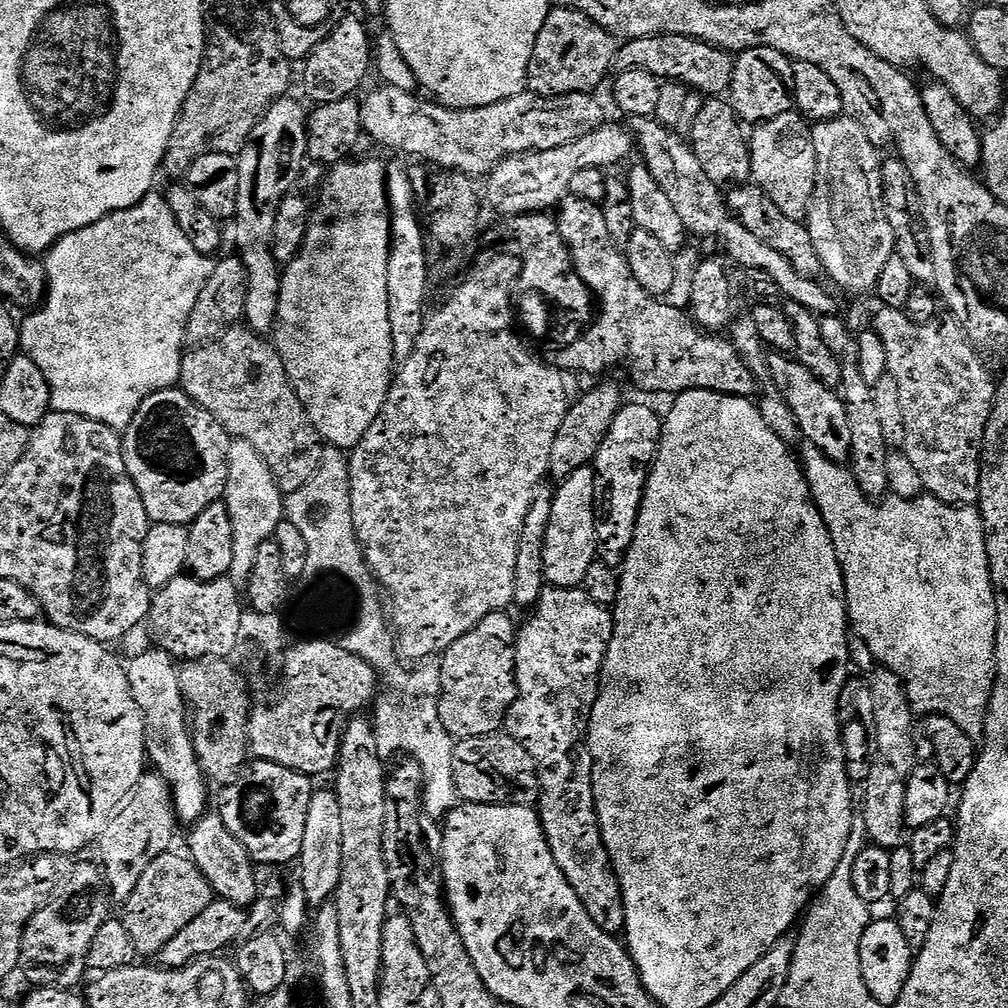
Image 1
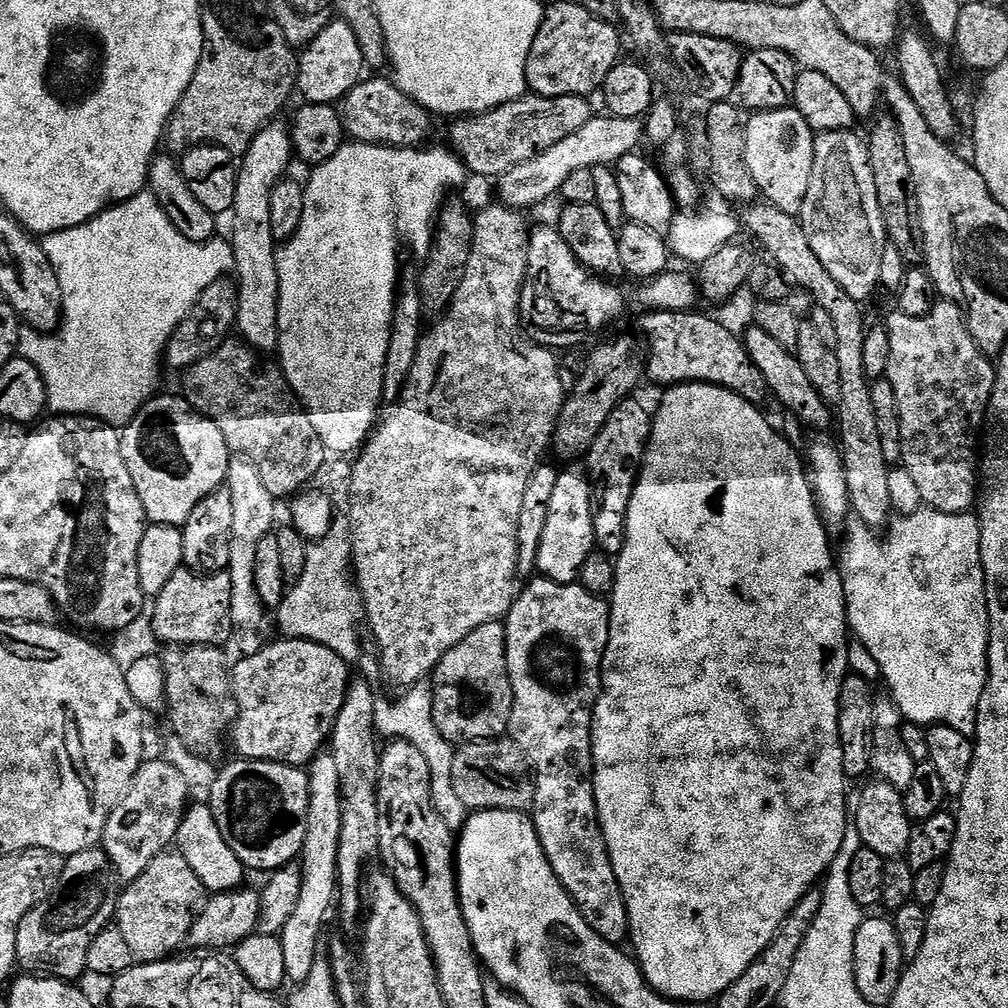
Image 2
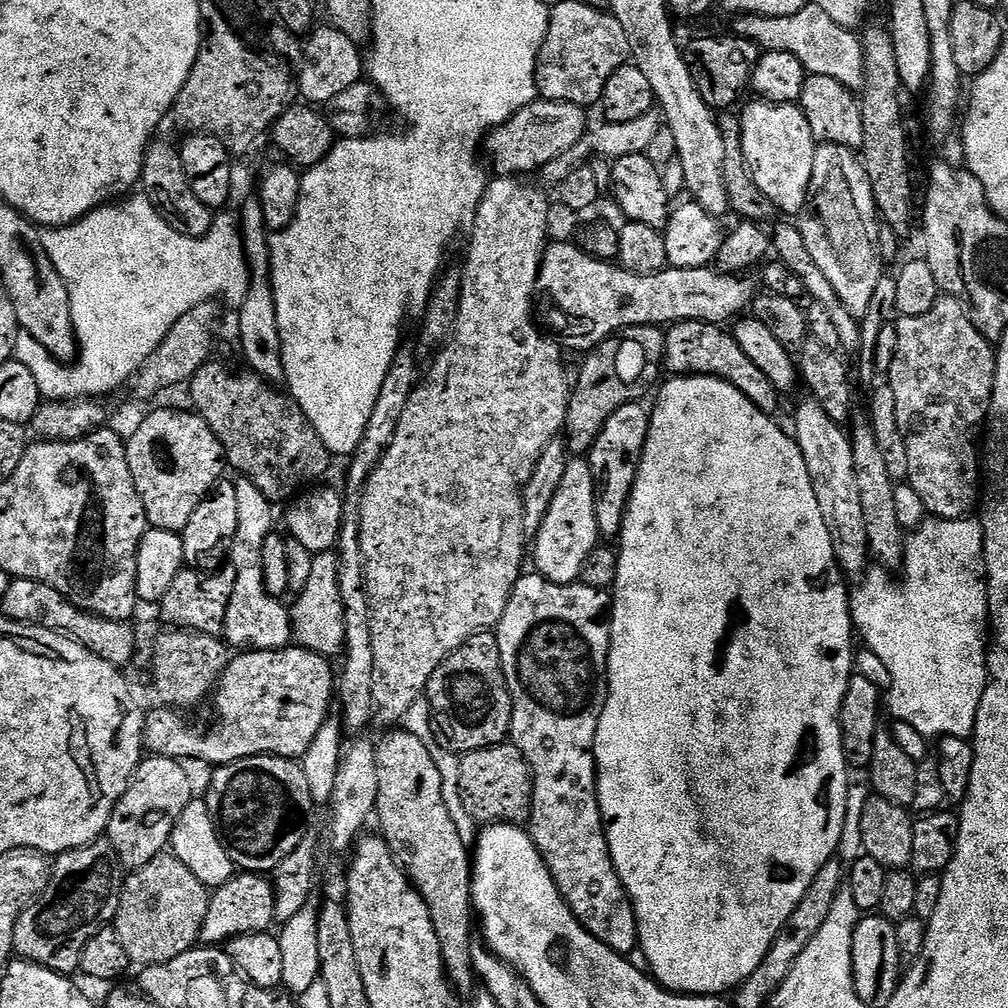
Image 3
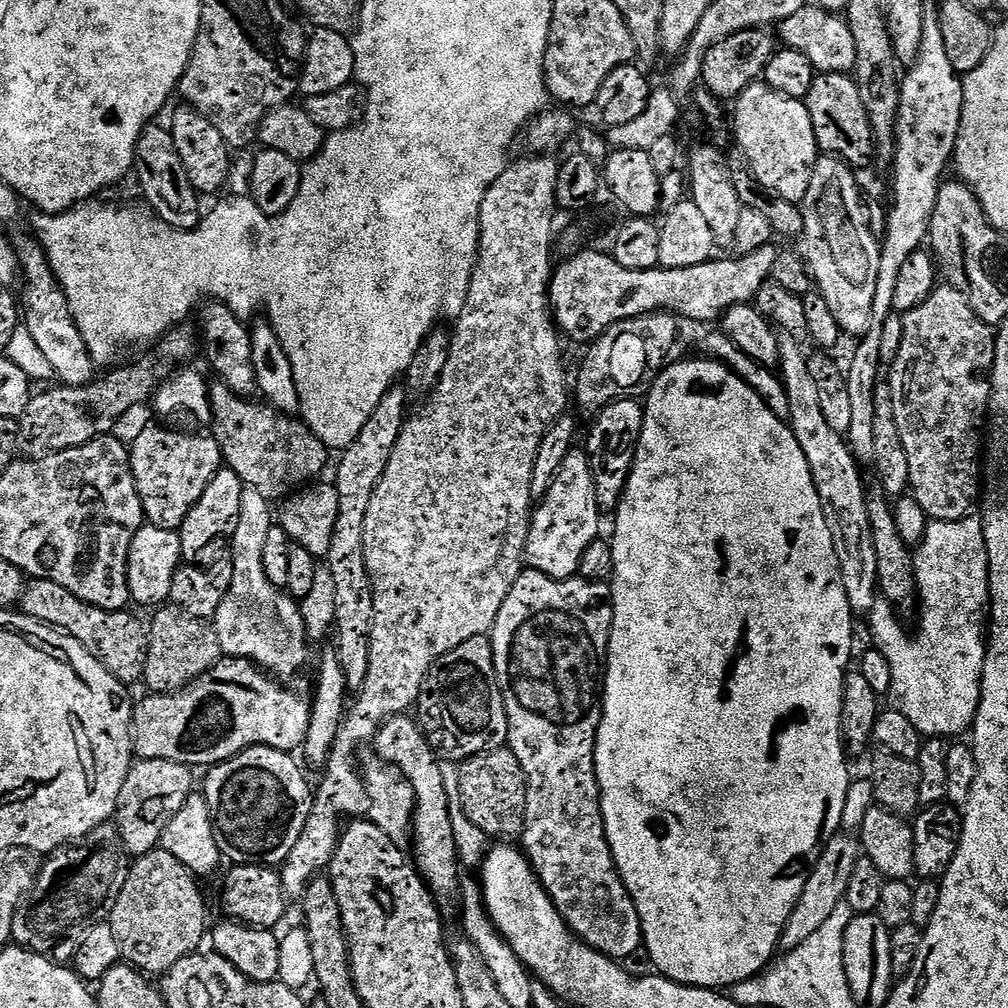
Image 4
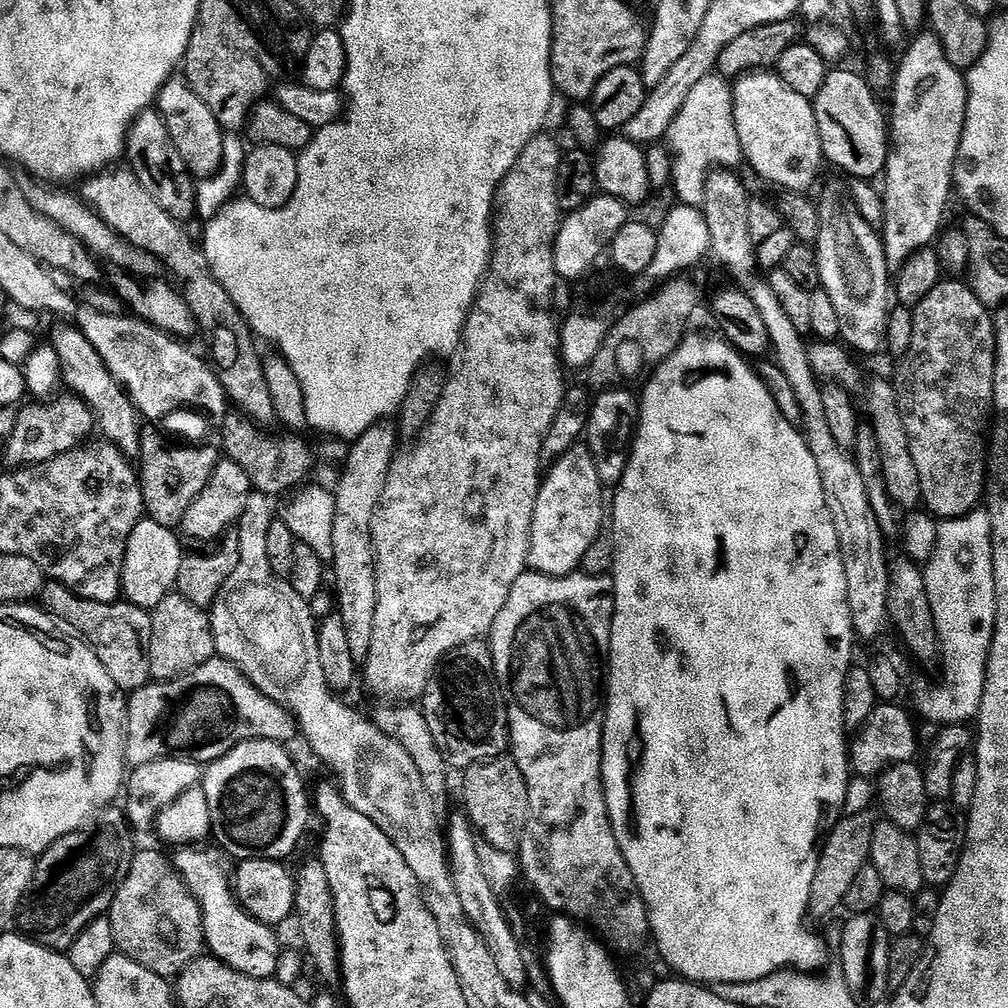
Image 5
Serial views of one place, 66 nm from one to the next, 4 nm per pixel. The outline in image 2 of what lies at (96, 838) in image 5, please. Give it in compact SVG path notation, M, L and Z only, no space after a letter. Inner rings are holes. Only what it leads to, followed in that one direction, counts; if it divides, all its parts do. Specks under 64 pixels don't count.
M103 847L82 850L67 857L63 861L60 877L56 880L56 889L49 894L48 899L34 906L34 910L30 910L26 918L22 918L16 943L17 965L28 974L47 974L65 982L79 981L79 976L88 972L86 954L90 954L90 942L94 942L100 931L113 923L121 891L114 866Z

